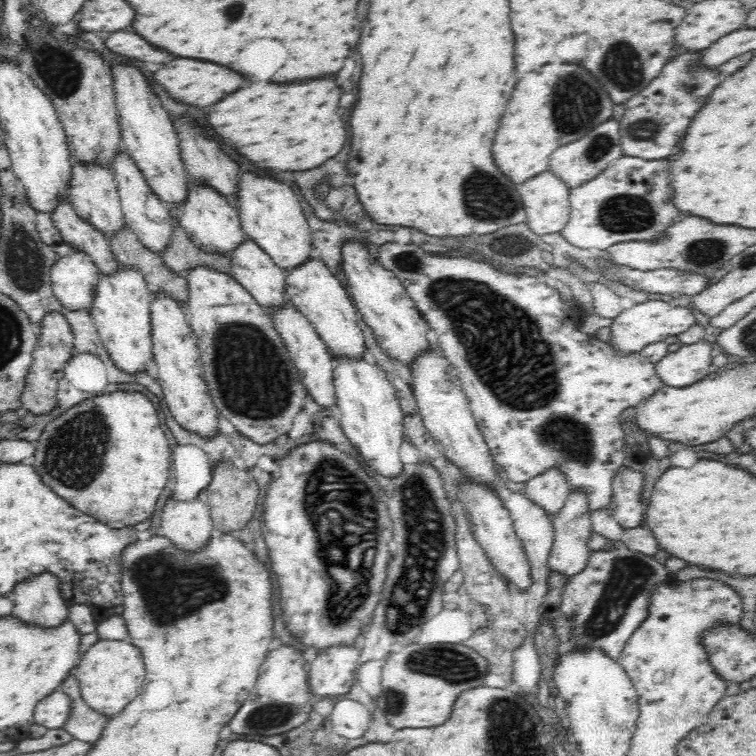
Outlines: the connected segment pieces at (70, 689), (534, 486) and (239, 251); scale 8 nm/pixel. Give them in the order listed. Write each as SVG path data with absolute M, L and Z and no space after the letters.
M73 676L68 677L60 690L66 691L68 695L73 697L72 716L68 718L63 729L70 733L73 738L85 739L90 742L100 740L108 722L112 722L112 718L115 716L98 712L95 708L92 708L76 691Z
M560 467L547 469L526 483L525 495L554 514L564 506L571 490L568 475Z
M246 238L229 252L228 272L268 310L284 299L287 269L282 268L254 239Z

